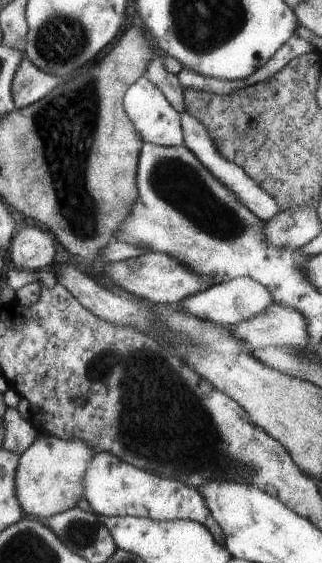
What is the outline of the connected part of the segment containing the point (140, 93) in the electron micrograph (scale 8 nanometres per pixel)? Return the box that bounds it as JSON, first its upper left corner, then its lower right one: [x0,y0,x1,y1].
[123,74,183,146]

